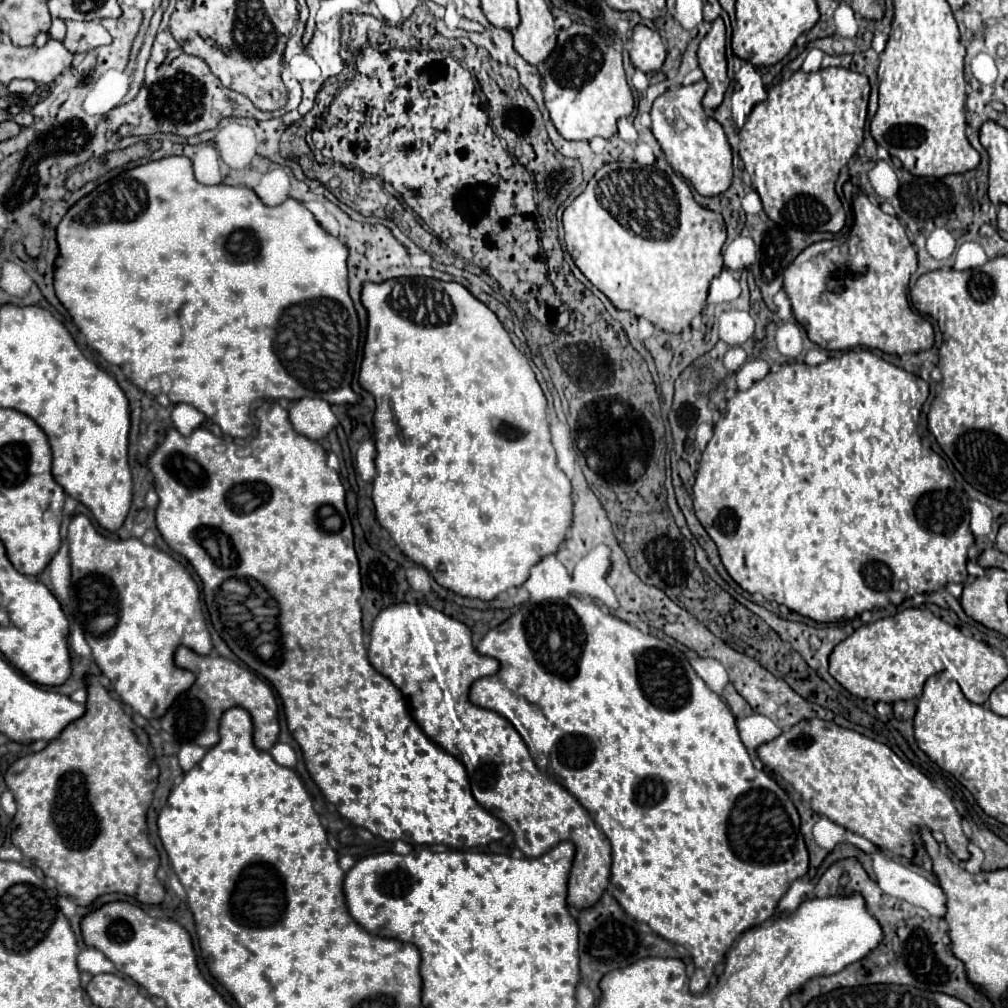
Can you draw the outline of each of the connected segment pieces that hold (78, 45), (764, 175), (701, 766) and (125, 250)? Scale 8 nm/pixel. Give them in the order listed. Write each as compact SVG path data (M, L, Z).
M67 21L67 37L63 39L63 45L71 53L87 53L95 47L109 45L111 35L101 25L101 21Z
M827 67L815 73L795 71L791 79L773 85L767 99L753 107L739 133L739 155L771 221L805 233L837 233L845 225L835 181L863 143L867 101L865 75Z
M569 595L561 601L547 601L539 605L525 605L515 615L511 615L505 623L483 637L477 645L481 655L495 657L501 667L495 675L477 679L471 687L469 699L471 703L491 709L501 717L509 719L513 727L519 731L531 757L535 759L541 773L555 779L561 787L565 787L593 817L599 829L611 843L611 883L609 893L621 903L621 907L637 921L647 923L655 933L665 937L675 945L683 945L695 961L697 975L691 977L689 989L691 993L701 993L711 983L711 975L733 945L733 941L747 929L765 923L775 915L775 907L779 899L787 893L789 885L807 873L809 855L803 843L803 835L799 831L799 815L787 793L765 773L753 767L753 761L737 735L737 723L729 707L721 701L717 693L713 693L705 681L693 671L691 663L683 655L677 657L677 651L655 635L641 633L637 627L617 619L611 613L605 613L597 605Z
M165 157L159 161L149 161L135 169L127 169L113 177L111 181L99 185L91 195L79 199L63 217L57 227L59 257L55 269L55 293L65 309L71 313L73 321L87 339L87 347L99 353L111 365L123 369L125 377L131 379L139 389L159 395L161 375L171 377L171 389L167 397L173 403L189 403L201 413L217 423L225 435L249 437L251 425L251 403L255 399L289 399L297 401L303 397L319 397L337 405L355 405L359 395L351 389L351 379L355 373L355 363L359 357L361 329L357 311L349 297L347 281L347 257L349 249L337 237L329 235L313 217L313 213L297 199L287 199L277 207L267 207L257 199L255 191L249 187L231 185L201 185L193 177L193 165L187 157Z

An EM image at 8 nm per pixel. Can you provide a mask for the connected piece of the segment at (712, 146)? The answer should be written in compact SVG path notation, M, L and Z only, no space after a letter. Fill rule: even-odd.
M701 79L691 85L681 85L675 89L667 89L659 95L651 107L651 131L661 145L667 163L673 171L681 173L699 195L719 195L729 189L733 169L731 169L731 145L727 143L727 135L723 127L707 117L701 107L701 99L707 91L707 81Z

